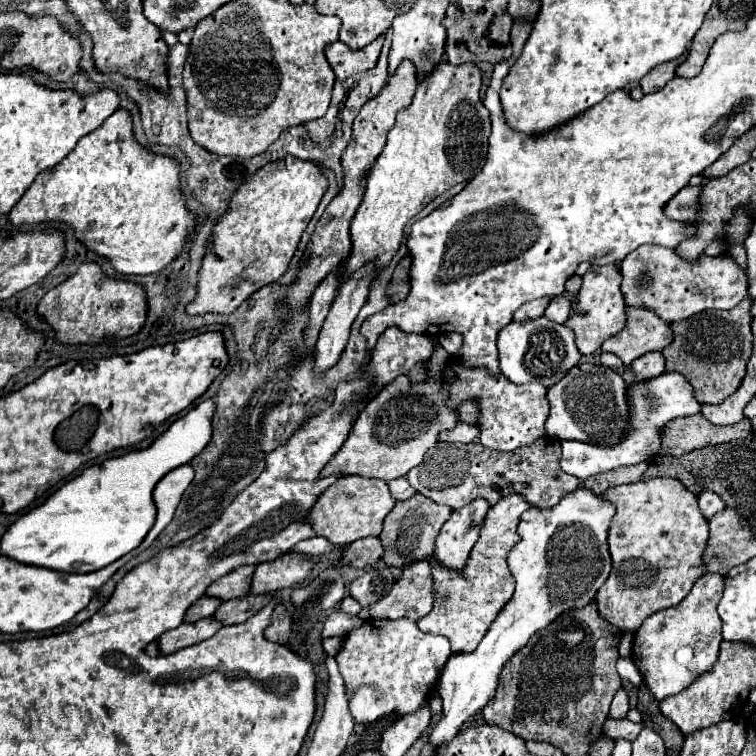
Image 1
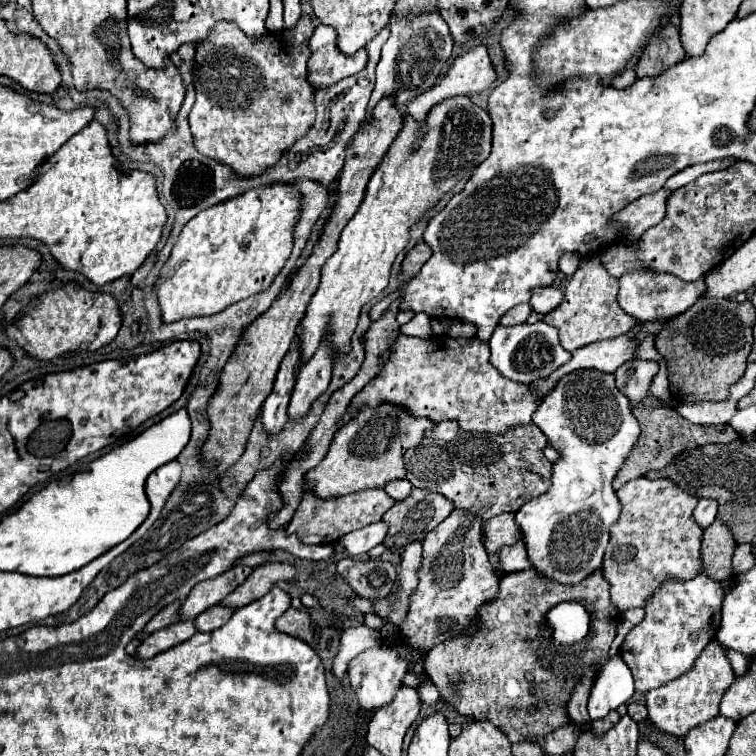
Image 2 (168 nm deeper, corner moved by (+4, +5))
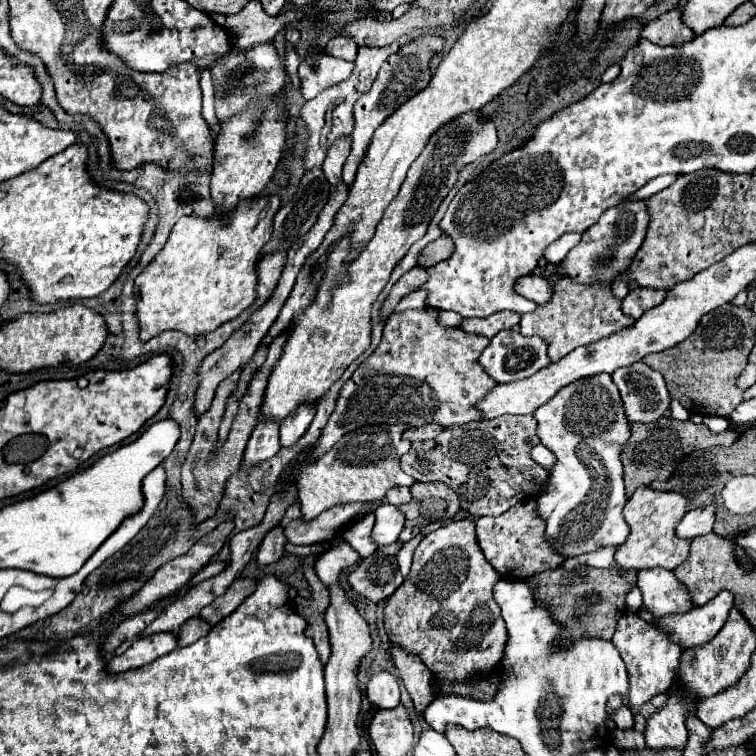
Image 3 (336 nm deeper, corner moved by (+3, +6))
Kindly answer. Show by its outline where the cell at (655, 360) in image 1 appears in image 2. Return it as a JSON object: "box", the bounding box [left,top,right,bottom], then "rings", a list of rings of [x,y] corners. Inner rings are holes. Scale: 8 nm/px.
{"box":[615,359,659,407],"rings":[[[631,359],[615,371],[617,389],[629,399],[631,407],[639,407],[643,399],[649,397],[649,387],[657,371],[659,371],[657,361],[643,359]]]}

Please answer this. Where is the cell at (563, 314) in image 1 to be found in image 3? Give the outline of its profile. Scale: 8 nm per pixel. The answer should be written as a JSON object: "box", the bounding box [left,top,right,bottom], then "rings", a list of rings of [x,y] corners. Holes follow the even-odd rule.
{"box":[516,274,552,306],"rings":[[[528,274],[524,278],[520,278],[516,282],[516,292],[526,296],[528,300],[536,302],[538,306],[546,304],[548,300],[552,300],[552,286],[544,276],[538,274]]]}

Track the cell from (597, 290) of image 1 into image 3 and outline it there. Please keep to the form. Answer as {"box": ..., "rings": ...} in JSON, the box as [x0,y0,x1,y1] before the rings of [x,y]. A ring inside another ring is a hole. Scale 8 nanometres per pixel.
{"box":[520,276,634,362],"rings":[[[564,276],[554,286],[554,296],[550,302],[538,306],[534,312],[524,314],[520,320],[520,332],[524,336],[538,334],[548,342],[548,356],[552,362],[560,360],[568,352],[572,352],[578,346],[586,346],[590,342],[602,340],[626,326],[630,326],[634,320],[624,316],[620,310],[620,298],[612,294],[612,286],[608,282],[592,282],[592,284],[580,284],[572,282],[572,278]]]}

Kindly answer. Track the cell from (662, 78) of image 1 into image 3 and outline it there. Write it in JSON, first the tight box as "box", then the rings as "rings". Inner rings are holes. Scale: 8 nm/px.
{"box":[640,10,694,46],"rings":[[[670,10],[666,14],[662,14],[660,18],[652,20],[650,24],[644,26],[644,30],[640,34],[640,40],[648,40],[658,46],[680,46],[692,38],[694,38],[694,34],[690,28],[686,28],[682,24],[678,10]]]}

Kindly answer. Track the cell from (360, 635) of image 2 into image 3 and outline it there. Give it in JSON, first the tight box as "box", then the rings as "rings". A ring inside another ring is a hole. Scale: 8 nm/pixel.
{"box":[396,534,424,579],"rings":[[[418,534],[409,542],[405,543],[399,553],[396,555],[399,564],[399,570],[404,579],[406,579],[409,575],[413,553],[423,538],[424,536],[422,536],[422,534]]]}

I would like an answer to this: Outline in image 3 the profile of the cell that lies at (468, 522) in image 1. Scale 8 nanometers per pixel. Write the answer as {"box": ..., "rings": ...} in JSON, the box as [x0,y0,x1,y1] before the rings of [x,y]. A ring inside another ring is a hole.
{"box":[384,518,506,680],"rings":[[[474,518],[456,520],[430,532],[414,552],[410,578],[388,598],[384,608],[384,624],[392,642],[416,652],[432,672],[440,672],[448,680],[466,680],[470,674],[496,668],[504,656],[506,628],[500,606],[492,600],[492,588],[500,580],[498,572],[488,564],[476,544]]]}

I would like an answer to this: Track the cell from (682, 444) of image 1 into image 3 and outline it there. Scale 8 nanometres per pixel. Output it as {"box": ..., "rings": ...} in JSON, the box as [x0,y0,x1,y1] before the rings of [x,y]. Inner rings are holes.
{"box":[622,418,738,496],"rings":[[[660,418],[660,420],[654,420],[652,424],[632,424],[632,438],[630,442],[626,444],[626,450],[622,452],[622,464],[624,464],[624,484],[626,484],[626,496],[632,496],[632,492],[642,486],[642,484],[650,484],[652,480],[666,480],[670,478],[670,474],[674,472],[676,468],[676,462],[684,456],[684,454],[690,454],[692,450],[704,450],[704,448],[712,448],[712,446],[732,446],[736,442],[738,434],[732,432],[732,430],[724,430],[720,434],[714,434],[714,432],[708,432],[708,426],[706,424],[694,424],[692,420],[686,420],[686,422],[680,422],[680,420],[674,420],[674,418]]]}

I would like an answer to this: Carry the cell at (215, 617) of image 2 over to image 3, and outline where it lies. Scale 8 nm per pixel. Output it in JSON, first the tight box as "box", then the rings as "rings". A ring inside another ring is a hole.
{"box":[178,616,212,646],"rings":[[[196,616],[196,618],[188,620],[188,622],[180,628],[180,632],[178,632],[178,646],[194,644],[194,642],[200,640],[202,636],[206,636],[210,630],[212,630],[212,626],[210,626],[202,616]]]}

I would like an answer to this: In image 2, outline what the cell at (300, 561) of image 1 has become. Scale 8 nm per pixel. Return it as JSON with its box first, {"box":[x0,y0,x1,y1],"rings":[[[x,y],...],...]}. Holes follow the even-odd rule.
{"box":[223,563,295,607],"rings":[[[265,563],[253,569],[253,573],[223,599],[223,607],[243,607],[263,597],[277,581],[289,581],[295,577],[295,569],[287,563]]]}

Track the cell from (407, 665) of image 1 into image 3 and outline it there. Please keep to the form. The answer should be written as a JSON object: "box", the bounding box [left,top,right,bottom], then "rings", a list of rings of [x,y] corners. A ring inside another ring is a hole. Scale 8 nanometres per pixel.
{"box":[366,670,400,708],"rings":[[[378,670],[368,678],[366,696],[378,708],[396,708],[400,704],[400,688],[396,676],[388,670]]]}

